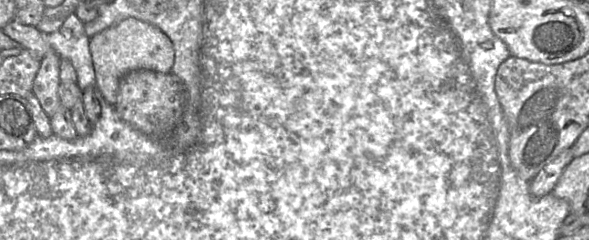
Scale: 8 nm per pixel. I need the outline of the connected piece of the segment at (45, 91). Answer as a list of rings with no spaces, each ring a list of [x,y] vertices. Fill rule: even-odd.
[[[53,49],[49,51],[41,59],[40,68],[33,82],[32,92],[49,117],[62,106],[58,96],[60,59]]]

